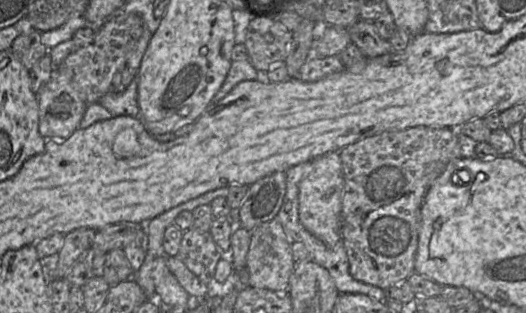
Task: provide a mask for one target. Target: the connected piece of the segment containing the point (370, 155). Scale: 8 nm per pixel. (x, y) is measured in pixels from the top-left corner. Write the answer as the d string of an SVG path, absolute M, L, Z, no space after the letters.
M424 126L386 131L345 146L339 155L344 180L340 229L349 260L349 272L355 280L383 290L402 283L415 273L420 210L424 197L447 164L453 159L462 158L457 131Z

